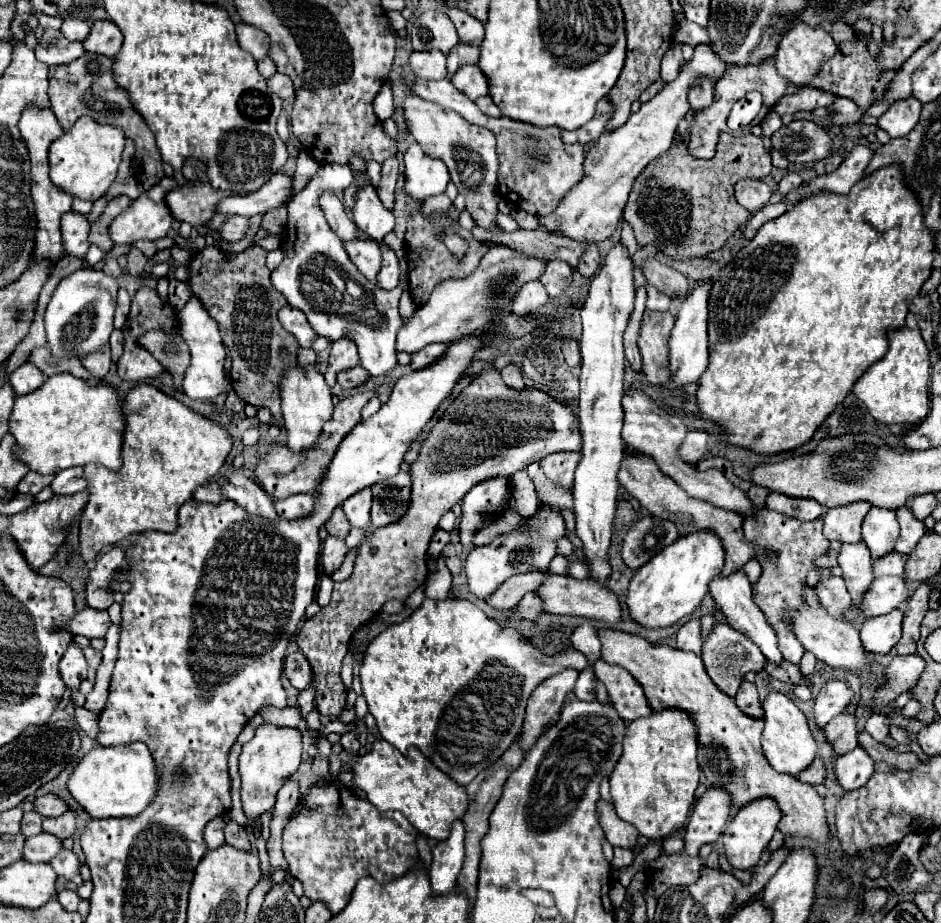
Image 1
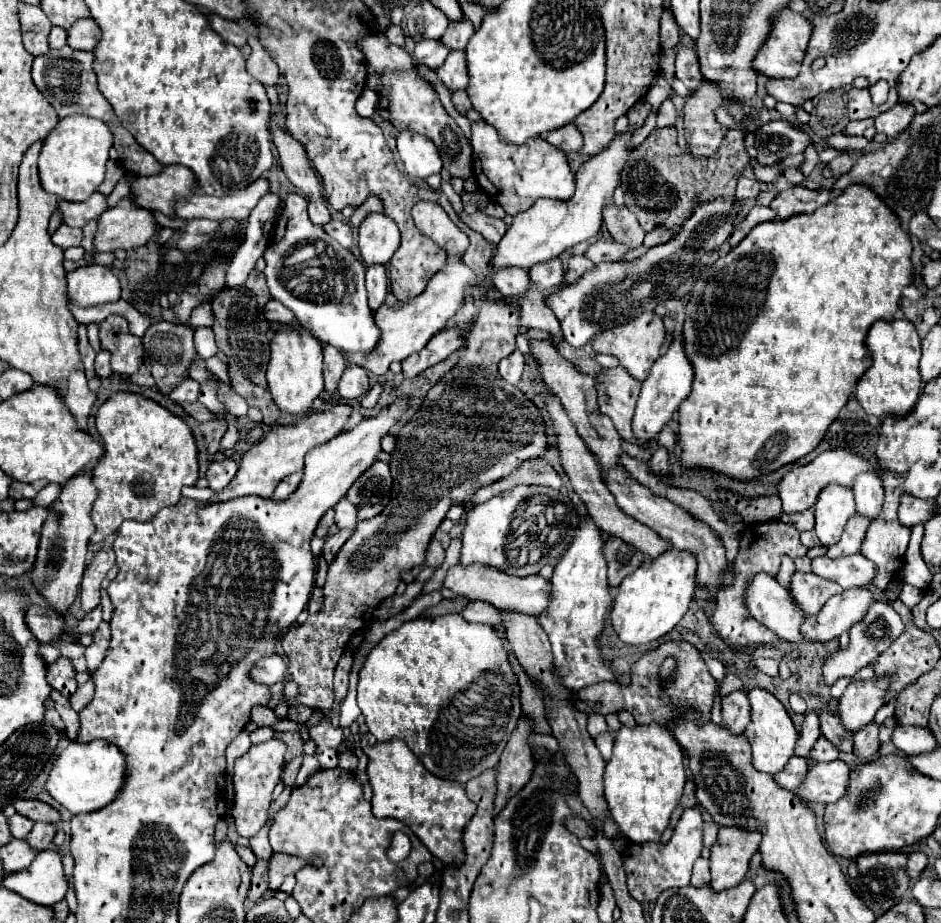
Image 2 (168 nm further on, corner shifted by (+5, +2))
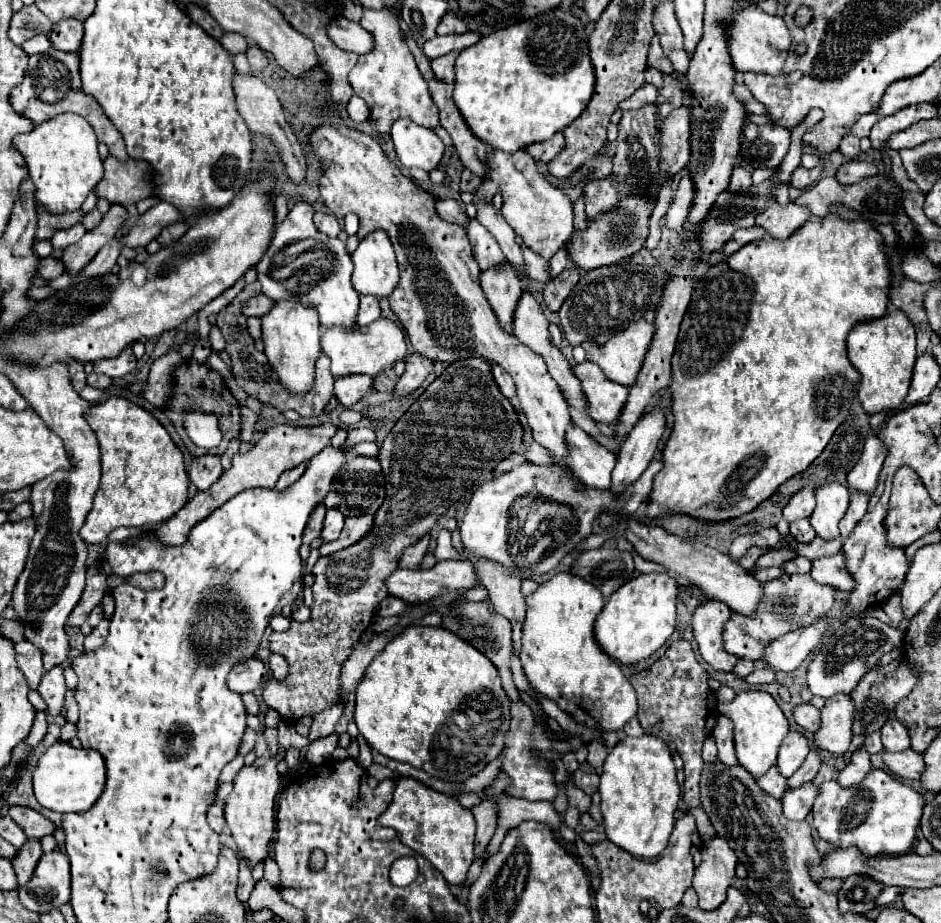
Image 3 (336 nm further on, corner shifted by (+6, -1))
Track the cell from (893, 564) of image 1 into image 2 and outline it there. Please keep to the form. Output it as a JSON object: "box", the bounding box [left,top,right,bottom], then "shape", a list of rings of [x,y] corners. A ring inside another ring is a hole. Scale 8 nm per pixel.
{"box":[813,554,875,588],"shape":[[[851,554],[851,556],[841,556],[841,558],[829,558],[829,556],[819,556],[813,558],[813,574],[835,580],[841,588],[861,588],[869,586],[871,578],[875,576],[875,566],[867,562],[861,554]]]}

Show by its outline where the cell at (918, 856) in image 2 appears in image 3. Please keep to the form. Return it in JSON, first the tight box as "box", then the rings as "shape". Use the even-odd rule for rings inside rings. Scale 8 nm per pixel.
{"box":[876,887,902,905],"shape":[[[884,887],[884,891],[878,895],[876,905],[890,905],[896,901],[896,897],[902,893],[900,887]]]}

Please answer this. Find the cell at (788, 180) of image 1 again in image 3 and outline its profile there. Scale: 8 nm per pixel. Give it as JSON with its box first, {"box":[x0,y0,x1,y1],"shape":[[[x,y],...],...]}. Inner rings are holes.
{"box":[790,163,824,189],"shape":[[[818,163],[818,167],[814,167],[814,169],[804,169],[800,165],[800,167],[794,169],[794,173],[790,177],[790,185],[796,187],[796,189],[806,189],[808,185],[812,185],[812,183],[816,183],[820,179],[822,169],[824,169],[824,163]]]}

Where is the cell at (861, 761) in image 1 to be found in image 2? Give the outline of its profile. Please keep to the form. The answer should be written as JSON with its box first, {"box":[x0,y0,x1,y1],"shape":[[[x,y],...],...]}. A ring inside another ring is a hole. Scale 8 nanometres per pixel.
{"box":[797,760,849,804],"shape":[[[841,760],[821,762],[809,768],[801,786],[797,788],[797,796],[807,804],[831,804],[843,798],[849,782],[849,766]]]}

